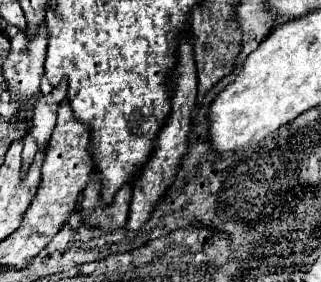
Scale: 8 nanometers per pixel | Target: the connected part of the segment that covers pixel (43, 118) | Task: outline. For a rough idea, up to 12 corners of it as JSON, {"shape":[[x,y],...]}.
{"shape":[[66,79],[34,103],[32,127],[24,137],[24,171],[34,153],[46,147],[56,125]]}

